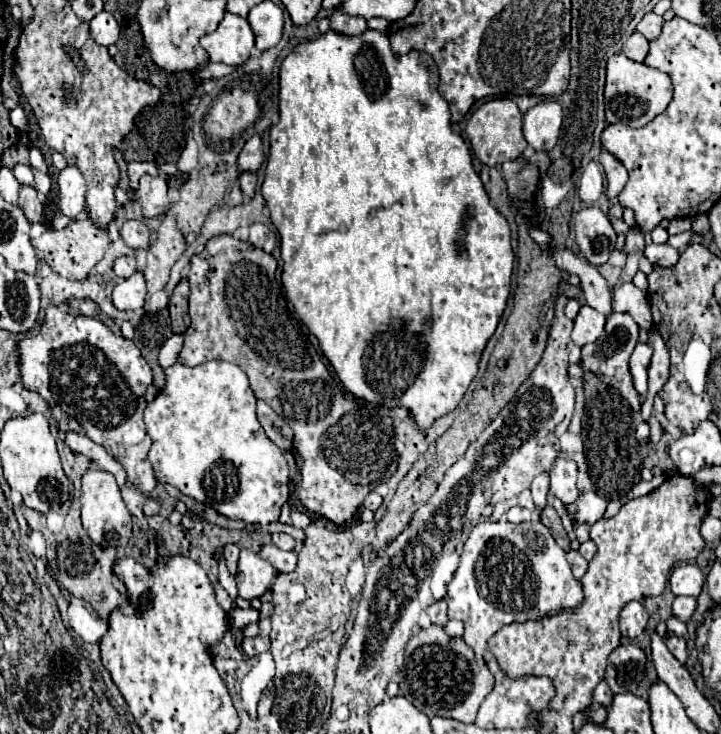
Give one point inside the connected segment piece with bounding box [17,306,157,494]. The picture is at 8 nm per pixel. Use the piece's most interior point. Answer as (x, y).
(100, 379)

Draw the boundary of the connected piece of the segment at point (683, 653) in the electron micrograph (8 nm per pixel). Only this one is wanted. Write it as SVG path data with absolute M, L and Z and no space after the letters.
M667 632L665 636L663 636L663 640L665 640L665 644L667 644L667 648L671 650L671 654L681 662L681 664L685 664L685 660L687 660L687 648L685 648L685 640L681 638L681 636L675 636L673 632Z

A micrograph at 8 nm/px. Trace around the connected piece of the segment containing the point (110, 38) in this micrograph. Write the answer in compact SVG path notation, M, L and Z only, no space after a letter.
M107 10L95 14L91 20L89 20L89 32L91 32L91 38L101 44L101 46L111 46L117 42L119 38L119 24L115 20L115 16Z

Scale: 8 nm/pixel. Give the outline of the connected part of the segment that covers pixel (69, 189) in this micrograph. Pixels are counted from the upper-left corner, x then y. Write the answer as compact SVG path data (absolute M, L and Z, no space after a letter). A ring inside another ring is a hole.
M73 164L59 172L59 208L69 218L85 210L85 178Z

